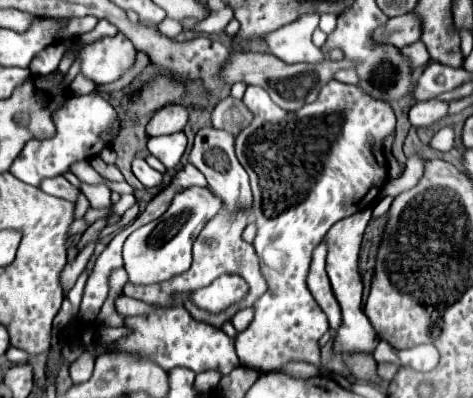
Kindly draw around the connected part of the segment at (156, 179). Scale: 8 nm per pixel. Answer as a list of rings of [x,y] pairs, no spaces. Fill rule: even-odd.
[[[143,158],[133,160],[133,174],[137,176],[137,180],[143,186],[159,186],[161,184],[161,174],[157,170],[153,170]]]

